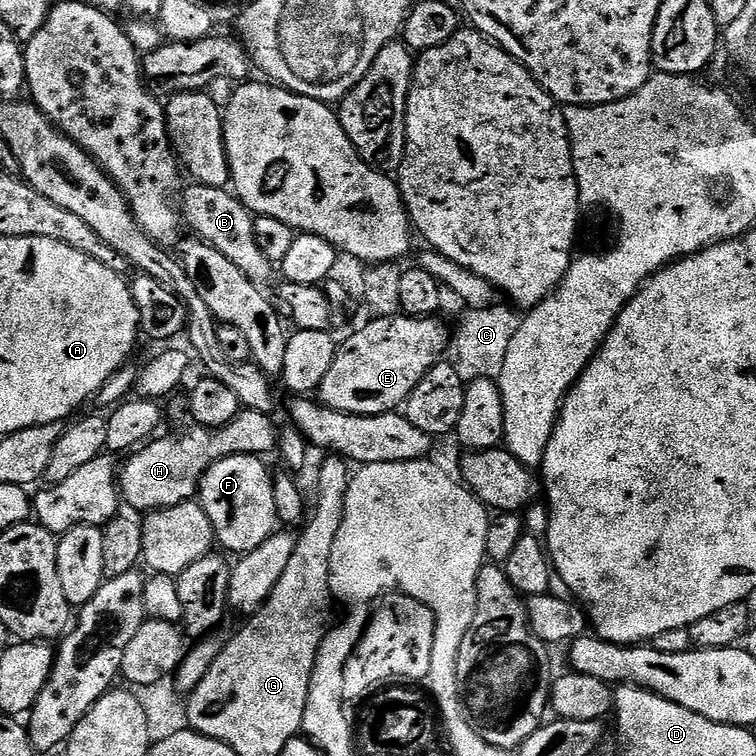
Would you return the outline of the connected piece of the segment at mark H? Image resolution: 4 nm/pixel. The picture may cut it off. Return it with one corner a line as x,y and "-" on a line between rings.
242,410
227,424
221,428
201,428
192,426
185,436
180,436
175,440
168,436
165,440
161,438
153,439
143,446
135,449
127,457
128,460
118,472
118,483
120,486
120,495
123,503
132,508
137,508
140,514
157,512
159,508
169,508
179,504
189,503
199,493
200,483
206,474
206,470
214,462
218,462
227,456
258,456
267,457
267,452
275,453
277,451
277,421
272,421
273,417
266,412
249,412

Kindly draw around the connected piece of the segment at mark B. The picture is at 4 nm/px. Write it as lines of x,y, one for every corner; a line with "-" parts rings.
195,182
189,185
182,192
182,212
187,227
189,224
199,239
234,262
250,282
267,286
272,280
274,265
270,258
266,258
266,254
262,254
262,246
258,246
258,238
254,234
254,213
228,188
215,188

